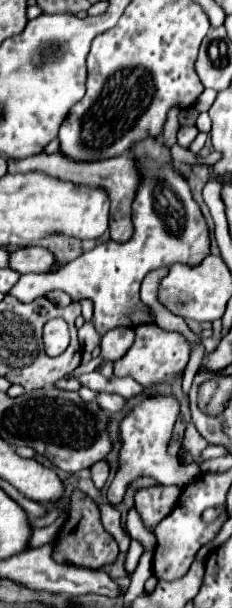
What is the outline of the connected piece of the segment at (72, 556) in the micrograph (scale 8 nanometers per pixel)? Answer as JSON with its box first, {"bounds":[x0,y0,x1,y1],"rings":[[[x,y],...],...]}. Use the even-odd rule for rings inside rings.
{"bounds":[54,492,120,568],"rings":[[[76,492],[72,496],[72,506],[70,506],[70,516],[68,520],[64,522],[60,534],[58,534],[58,540],[56,540],[56,550],[54,550],[54,558],[58,562],[72,562],[76,566],[86,566],[86,568],[102,568],[106,564],[112,564],[116,562],[120,550],[118,550],[118,544],[116,540],[108,534],[108,532],[102,532],[102,526],[98,524],[100,520],[86,520],[82,524],[82,494]]]}

